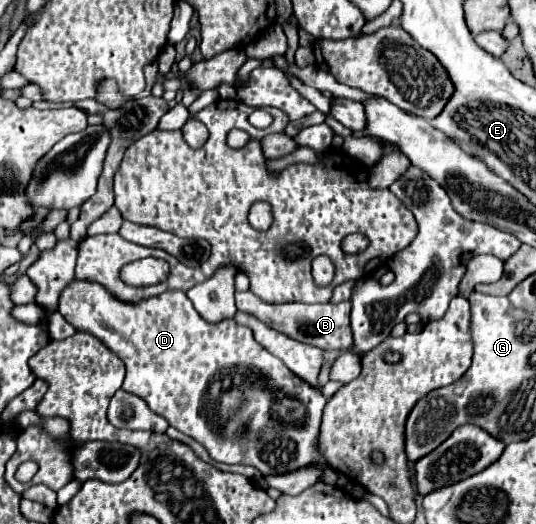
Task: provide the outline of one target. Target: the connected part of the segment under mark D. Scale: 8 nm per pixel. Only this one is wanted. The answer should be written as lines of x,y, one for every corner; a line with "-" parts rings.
73,279
61,291
59,313
77,331
95,335
125,363
127,379
123,383
123,389
145,399
147,405
163,415
171,427
197,439
209,451
211,459
221,463
253,465
263,475
277,475
309,463
319,463
321,467
325,467
325,473
321,477
325,483
339,483
339,487
349,483
347,477
331,471
331,467
325,463
325,459
321,459
321,455
317,455
315,449
321,411
327,399
307,381
301,381
293,371
289,371
265,347
261,347
247,327
237,325
233,319
207,323
195,311
189,297
181,291
169,291
157,297
141,299
137,303
121,303
121,299
105,291
101,283
79,279

